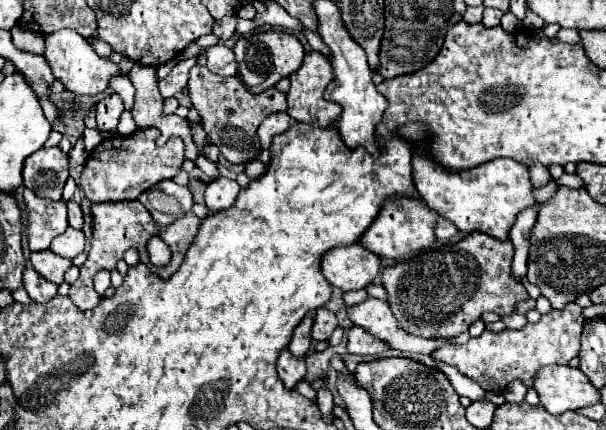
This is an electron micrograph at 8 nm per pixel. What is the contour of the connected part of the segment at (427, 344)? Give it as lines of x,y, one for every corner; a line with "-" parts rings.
368,297
366,301
348,307
348,319
366,329
368,333
372,333
374,337
380,337
382,341
388,341
392,345
392,349
416,349
418,355
430,355
432,351
440,349
446,343
456,343
456,345
464,345
470,335
468,333
460,333
452,339
418,339
412,337
408,333
402,333
402,329
396,325
396,319
392,317
392,311
388,309
386,301

